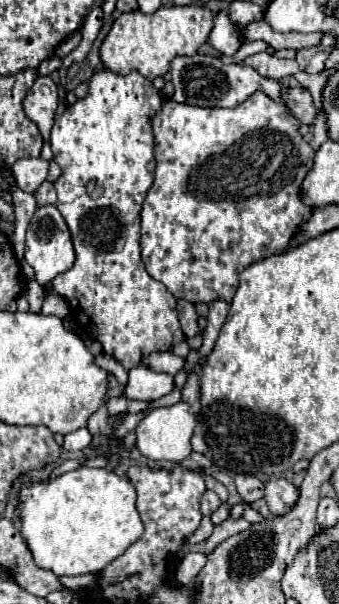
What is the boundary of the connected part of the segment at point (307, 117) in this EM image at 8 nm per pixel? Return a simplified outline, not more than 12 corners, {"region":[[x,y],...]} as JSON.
{"region":[[289,88],[285,106],[301,124],[313,126],[317,108],[307,90]]}

